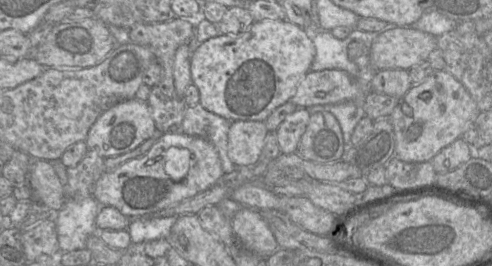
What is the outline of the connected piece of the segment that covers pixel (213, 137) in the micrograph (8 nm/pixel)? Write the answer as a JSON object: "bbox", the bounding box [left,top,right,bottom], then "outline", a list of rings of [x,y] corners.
{"bbox":[181,103,237,174],"outline":[[[200,103],[188,106],[181,127],[183,133],[203,138],[217,149],[225,174],[232,173],[237,166],[227,154],[228,132],[231,122],[224,117],[206,110]]]}

